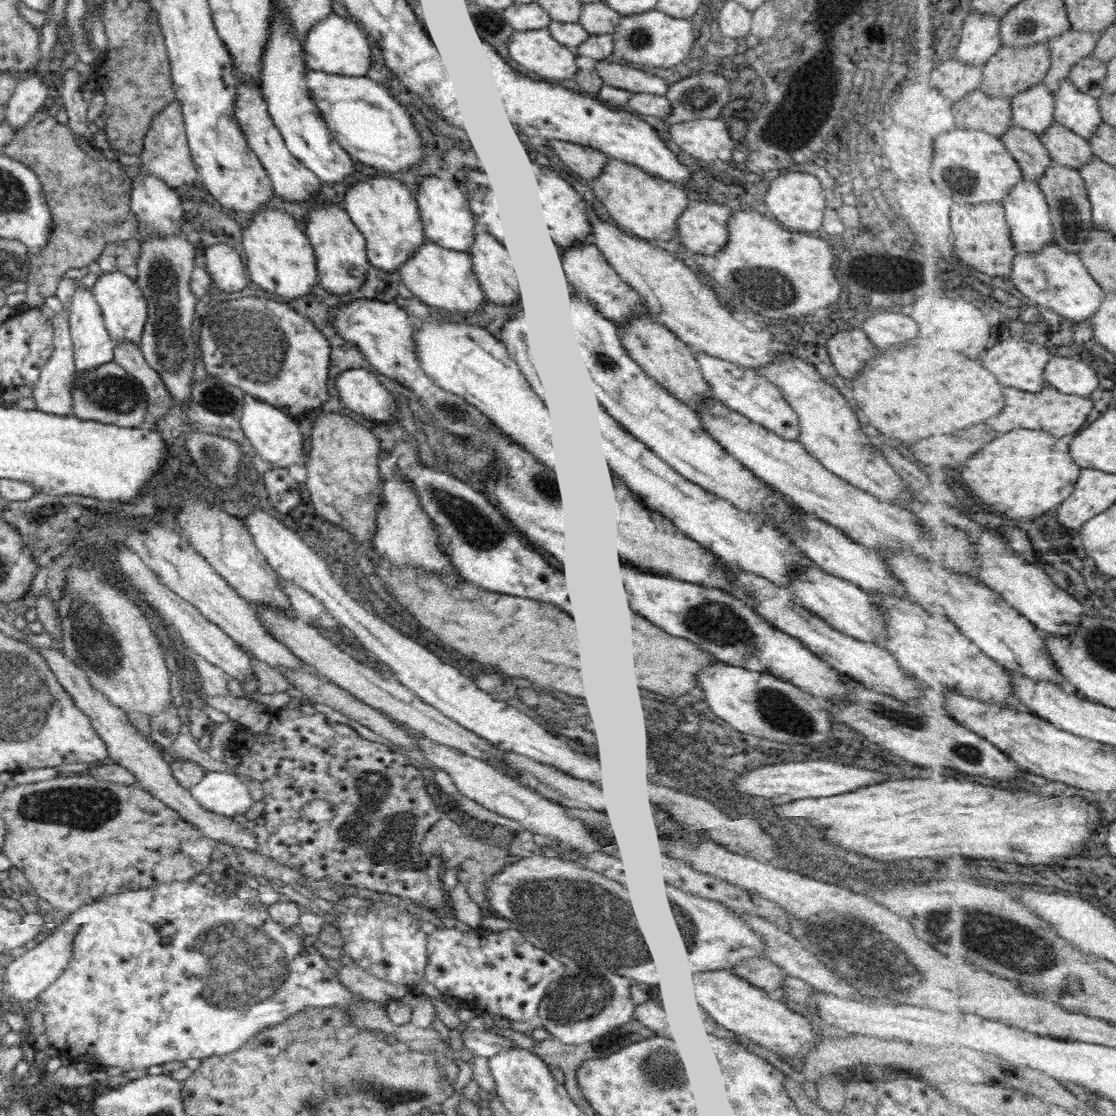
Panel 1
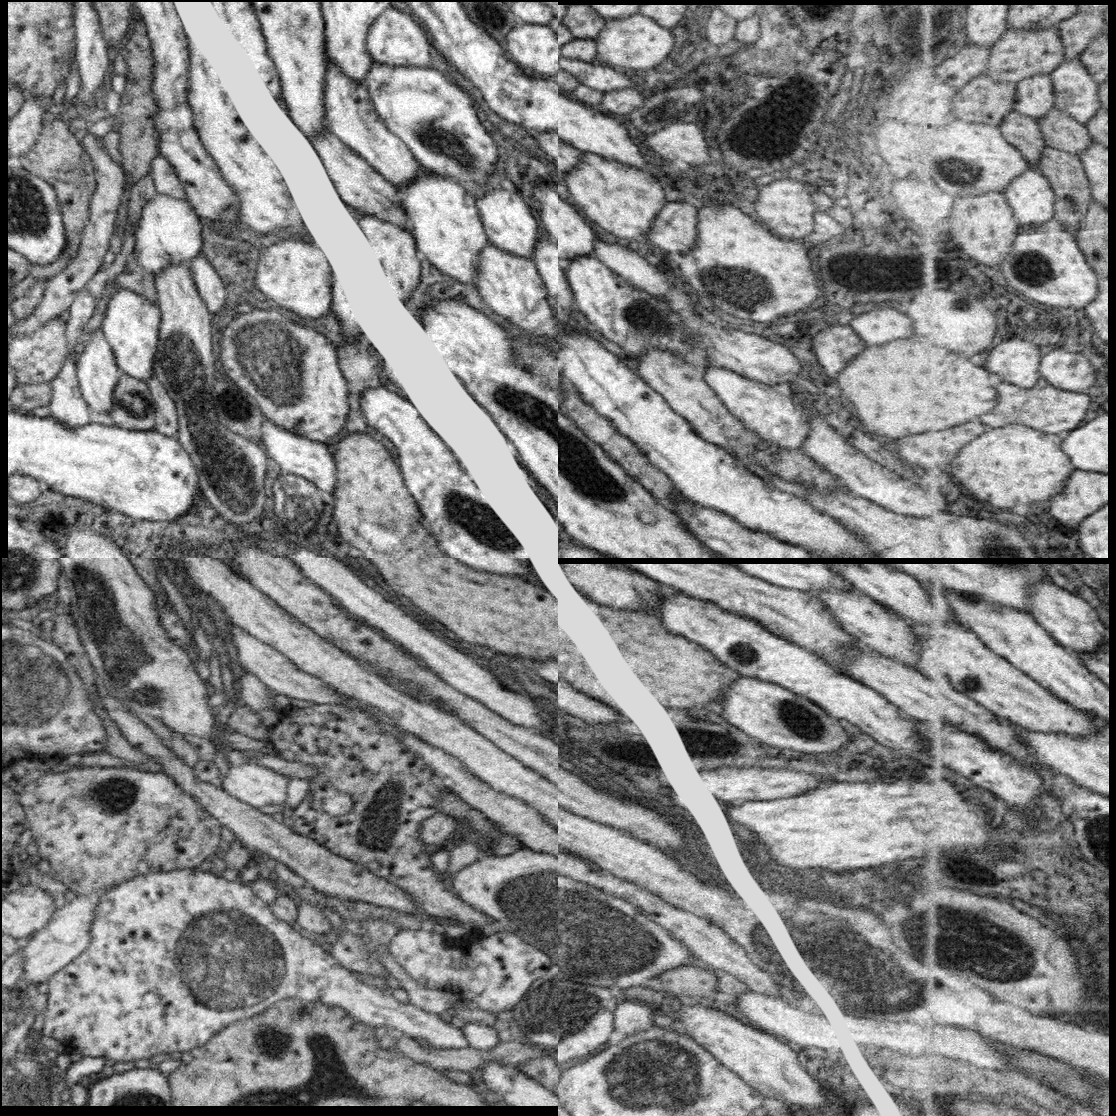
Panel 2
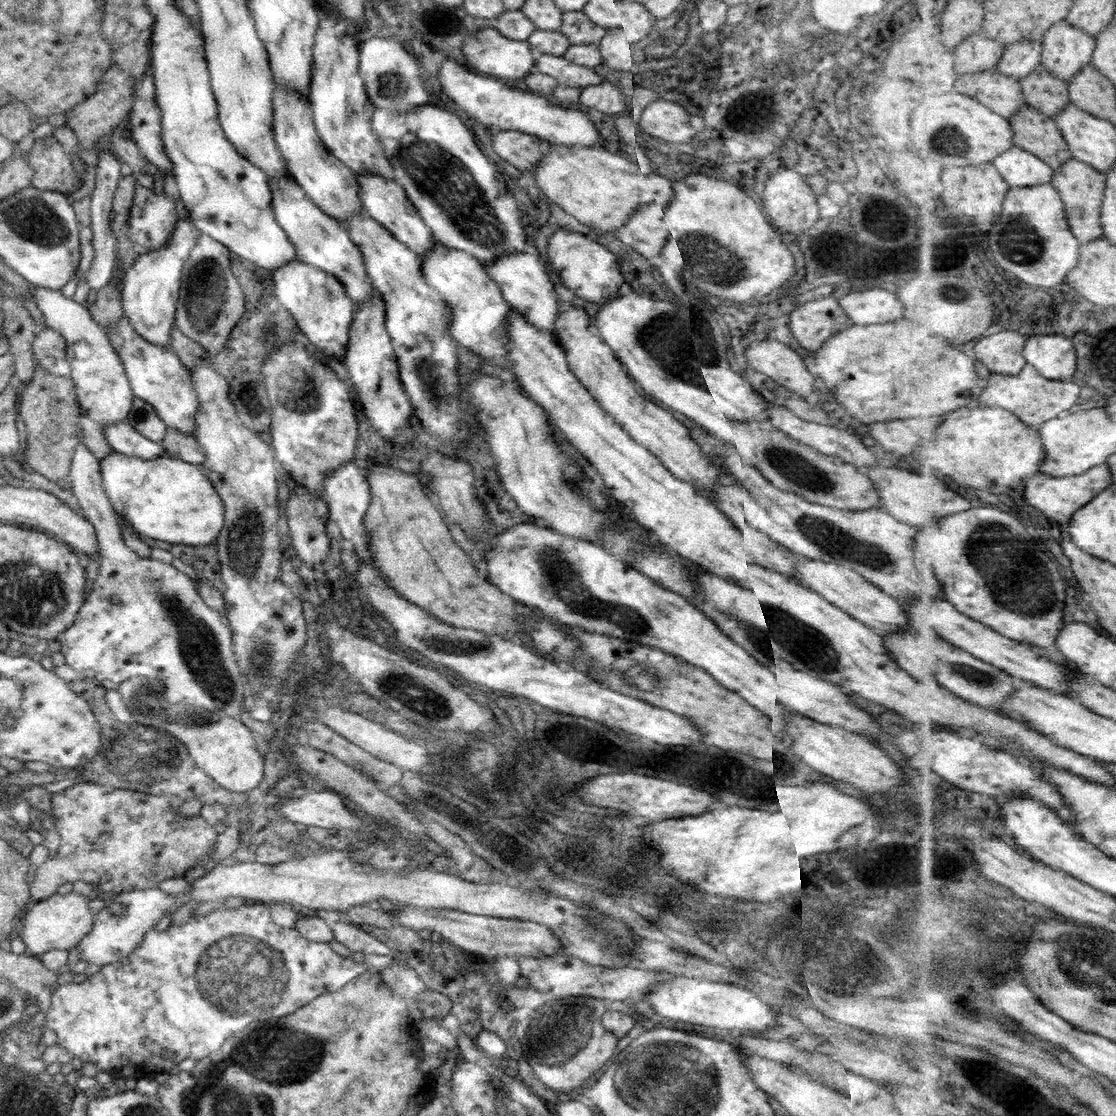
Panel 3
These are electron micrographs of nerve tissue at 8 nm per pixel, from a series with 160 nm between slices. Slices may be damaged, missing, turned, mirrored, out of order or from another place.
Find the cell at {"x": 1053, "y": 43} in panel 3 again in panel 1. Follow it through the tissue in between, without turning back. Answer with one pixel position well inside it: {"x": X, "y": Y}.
{"x": 1077, "y": 109}

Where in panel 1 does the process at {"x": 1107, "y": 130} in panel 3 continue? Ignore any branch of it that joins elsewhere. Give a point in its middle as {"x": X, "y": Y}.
{"x": 1115, "y": 199}

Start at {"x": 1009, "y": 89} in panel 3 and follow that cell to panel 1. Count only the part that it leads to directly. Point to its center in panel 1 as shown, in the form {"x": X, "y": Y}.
{"x": 1036, "y": 159}

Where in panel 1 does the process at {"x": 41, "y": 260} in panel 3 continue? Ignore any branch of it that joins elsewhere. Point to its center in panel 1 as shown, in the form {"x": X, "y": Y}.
{"x": 6, "y": 198}

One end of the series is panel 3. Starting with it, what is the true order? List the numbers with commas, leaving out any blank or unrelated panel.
3, 2, 1

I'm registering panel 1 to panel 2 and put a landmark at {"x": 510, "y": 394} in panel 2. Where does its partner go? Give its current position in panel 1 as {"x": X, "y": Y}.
{"x": 456, "y": 410}

